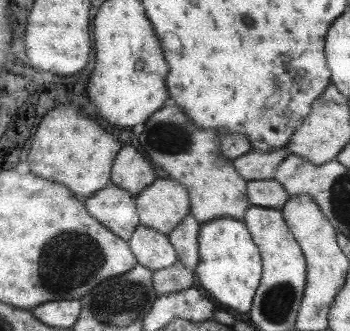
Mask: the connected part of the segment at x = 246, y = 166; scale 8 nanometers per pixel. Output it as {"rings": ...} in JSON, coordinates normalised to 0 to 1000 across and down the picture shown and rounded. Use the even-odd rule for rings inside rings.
{"rings":[[[817,450],[734,462],[717,456],[669,486],[674,514],[706,544],[780,544],[786,514],[829,468]]]}

